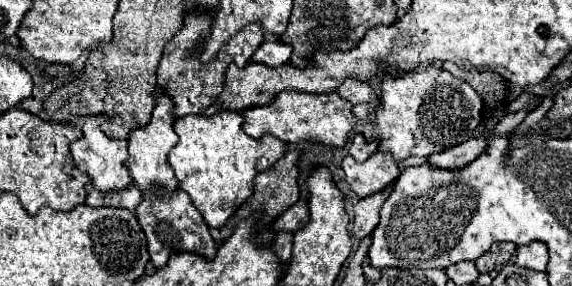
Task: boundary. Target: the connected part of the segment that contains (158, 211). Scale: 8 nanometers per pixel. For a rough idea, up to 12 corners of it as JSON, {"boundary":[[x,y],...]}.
{"boundary":[[155,187],[135,215],[155,267],[177,251],[211,259],[207,223],[181,189]]}

